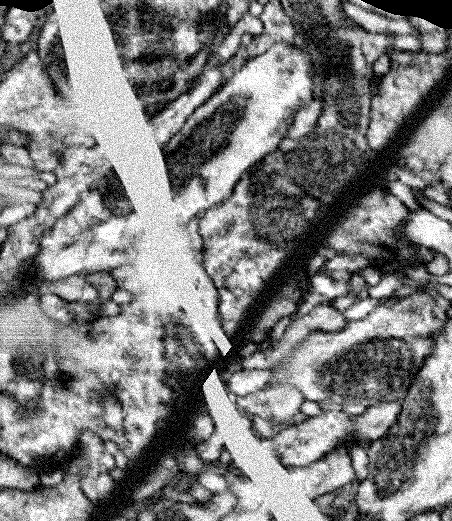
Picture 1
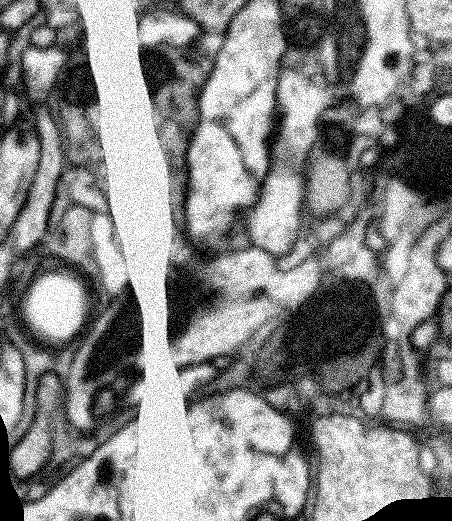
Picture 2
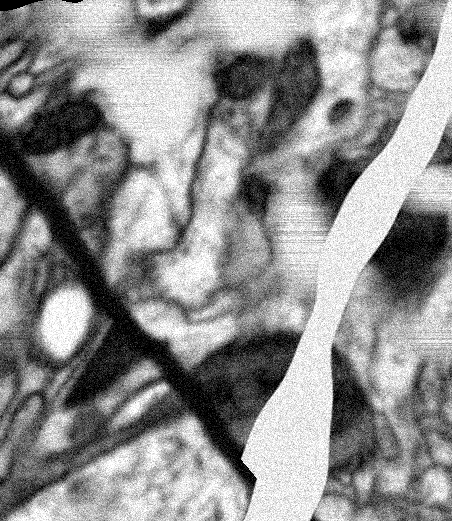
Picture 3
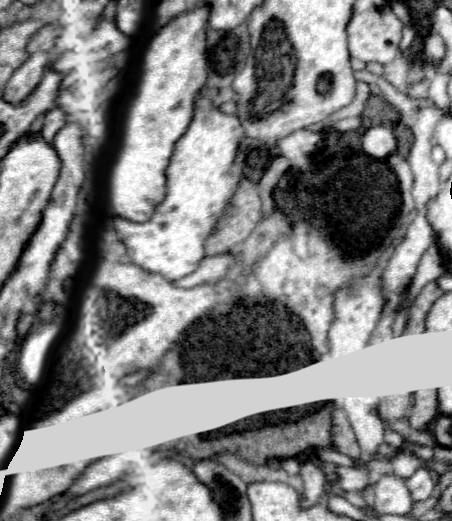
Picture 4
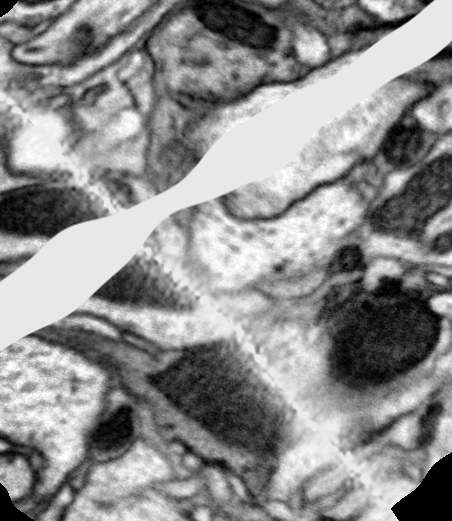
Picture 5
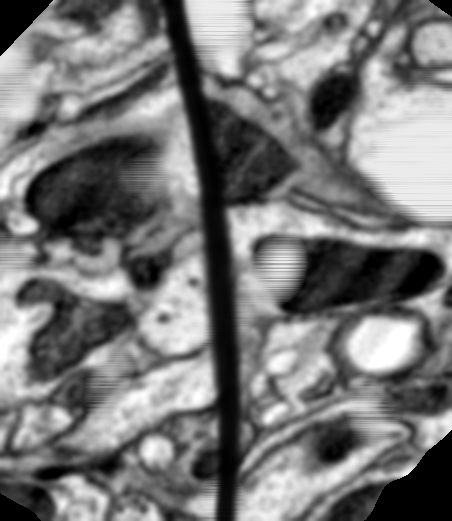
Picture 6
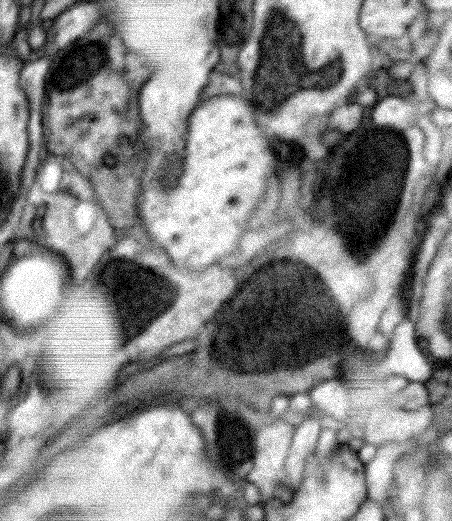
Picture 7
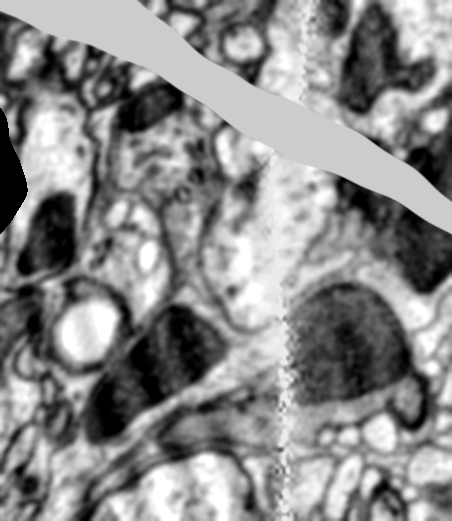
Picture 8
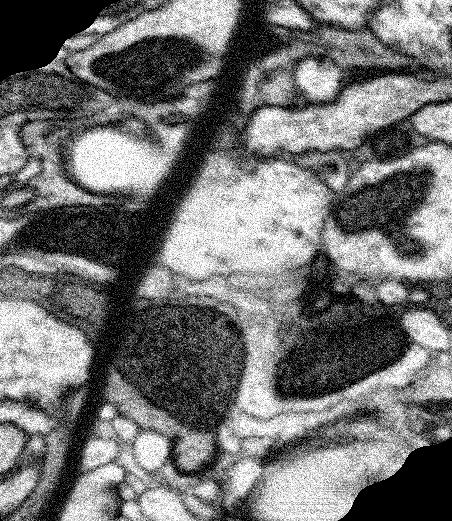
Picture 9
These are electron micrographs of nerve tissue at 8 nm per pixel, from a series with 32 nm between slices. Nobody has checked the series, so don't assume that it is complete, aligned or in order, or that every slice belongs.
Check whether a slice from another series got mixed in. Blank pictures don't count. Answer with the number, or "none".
1

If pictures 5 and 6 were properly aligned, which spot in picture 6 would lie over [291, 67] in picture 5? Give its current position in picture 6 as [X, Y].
[180, 434]

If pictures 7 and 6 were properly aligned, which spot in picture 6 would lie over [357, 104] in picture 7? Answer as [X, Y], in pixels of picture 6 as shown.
[41, 249]

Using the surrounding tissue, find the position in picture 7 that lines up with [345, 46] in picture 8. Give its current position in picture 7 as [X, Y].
[251, 56]

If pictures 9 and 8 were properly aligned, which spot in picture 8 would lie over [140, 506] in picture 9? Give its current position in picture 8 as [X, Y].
[411, 484]

